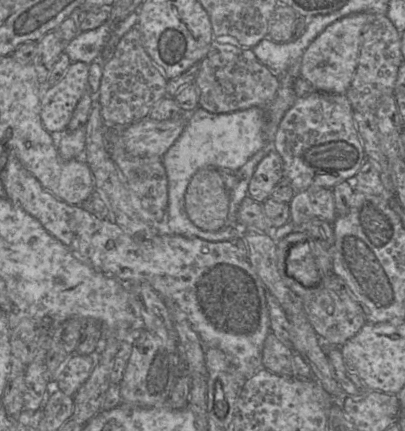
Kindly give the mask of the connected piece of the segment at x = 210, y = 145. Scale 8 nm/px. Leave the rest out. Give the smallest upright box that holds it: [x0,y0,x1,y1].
[162,60,300,241]

